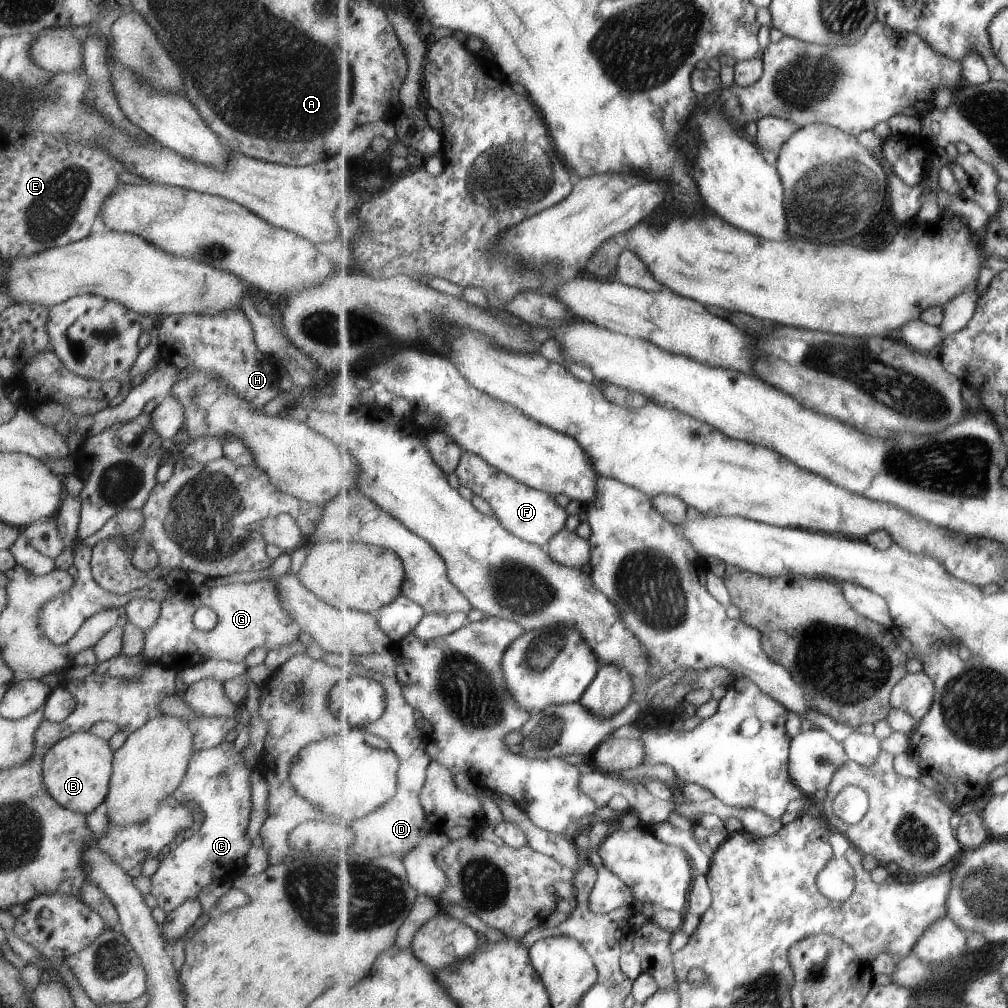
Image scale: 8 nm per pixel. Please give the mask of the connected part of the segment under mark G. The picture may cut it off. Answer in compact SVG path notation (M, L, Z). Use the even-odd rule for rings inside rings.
M271 579L251 583L234 583L209 589L196 585L190 587L182 583L173 586L168 592L166 600L161 604L158 622L148 632L145 632L144 650L141 656L144 656L150 664L160 664L164 668L177 672L207 660L239 663L253 648L264 648L268 653L270 649L277 650L284 645L292 644L298 640L300 631L300 625L296 623L296 620L292 620L288 612L282 608L276 584ZM202 606L208 606L217 615L217 624L212 630L198 629L192 622L194 612Z

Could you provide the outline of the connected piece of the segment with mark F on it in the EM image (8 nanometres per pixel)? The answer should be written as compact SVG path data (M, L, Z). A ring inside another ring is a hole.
M465 451L456 473L462 485L466 485L485 498L494 508L495 514L504 522L504 526L524 540L546 547L556 534L560 534L568 526L570 514L566 512L566 508L556 504L554 496L546 491L529 487L507 472L500 471L483 456Z

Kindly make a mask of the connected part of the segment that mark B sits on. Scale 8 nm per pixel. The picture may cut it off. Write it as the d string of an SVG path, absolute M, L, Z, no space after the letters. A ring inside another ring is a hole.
M88 731L59 740L43 760L43 783L48 794L72 812L90 814L108 796L113 756L114 751L108 741Z

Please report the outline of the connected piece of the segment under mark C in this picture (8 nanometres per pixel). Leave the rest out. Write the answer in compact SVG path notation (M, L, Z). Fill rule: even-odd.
M225 740L216 748L193 752L186 774L173 795L183 805L192 800L198 803L204 819L198 832L184 839L179 846L172 845L159 857L159 866L151 876L152 896L156 896L158 906L166 913L186 900L196 899L200 890L212 882L226 884L245 874L246 853L252 844L246 834L252 812L252 772L233 742Z

